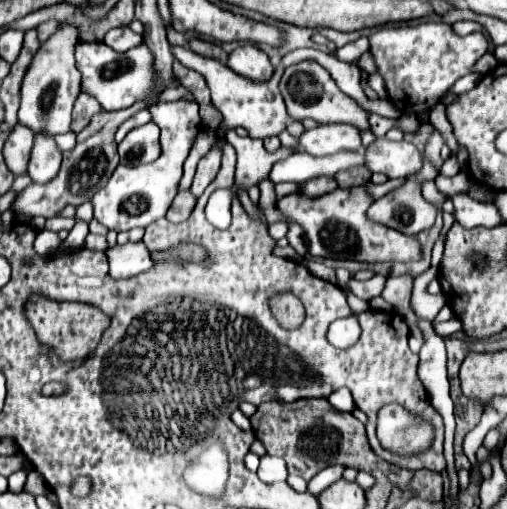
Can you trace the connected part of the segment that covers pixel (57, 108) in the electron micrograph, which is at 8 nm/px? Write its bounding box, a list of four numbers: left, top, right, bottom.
[18,20,80,136]

